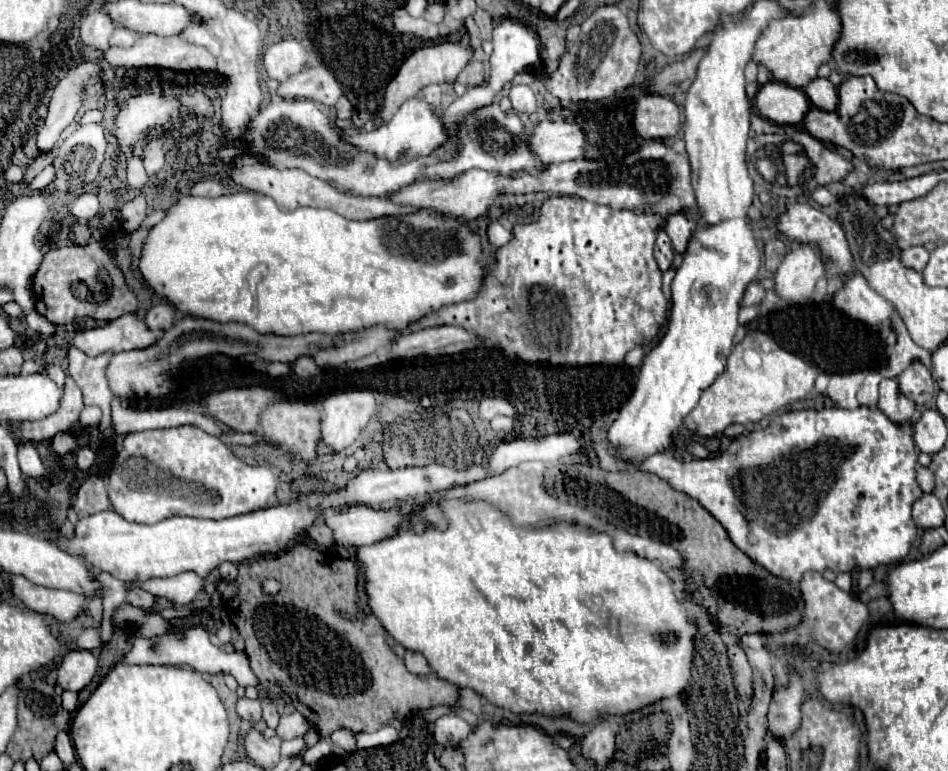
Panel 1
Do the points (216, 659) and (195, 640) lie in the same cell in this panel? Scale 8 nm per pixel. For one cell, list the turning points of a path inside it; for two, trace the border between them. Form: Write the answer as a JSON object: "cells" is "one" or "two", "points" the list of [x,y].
{"cells":"one","points":[[201,655]]}

